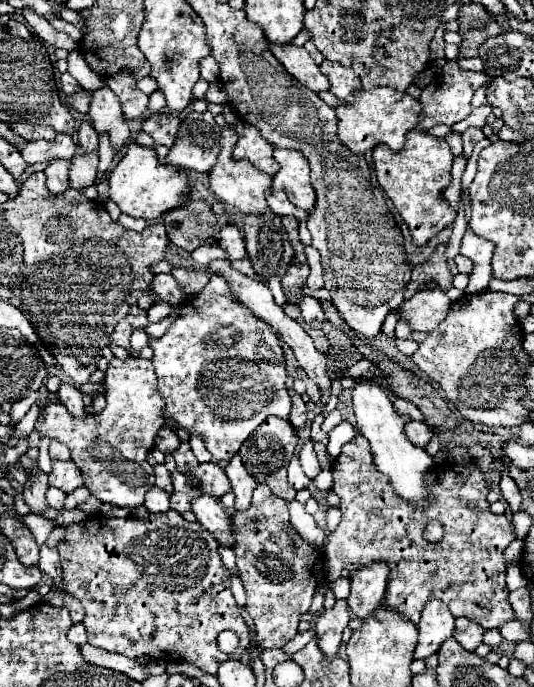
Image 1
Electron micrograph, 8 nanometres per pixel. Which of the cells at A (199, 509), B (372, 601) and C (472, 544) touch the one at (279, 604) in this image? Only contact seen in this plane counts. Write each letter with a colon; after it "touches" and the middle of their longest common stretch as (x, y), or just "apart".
A: touches (230, 529)
B: apart
C: touches (324, 564)

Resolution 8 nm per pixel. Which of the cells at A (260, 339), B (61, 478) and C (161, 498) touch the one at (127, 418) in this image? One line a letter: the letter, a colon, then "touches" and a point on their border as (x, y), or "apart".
A: touches (158, 391)
B: touches (80, 470)
C: touches (146, 493)

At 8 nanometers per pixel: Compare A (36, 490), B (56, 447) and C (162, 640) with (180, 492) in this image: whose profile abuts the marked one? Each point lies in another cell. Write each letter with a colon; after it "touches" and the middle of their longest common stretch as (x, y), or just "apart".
A: apart
B: apart
C: touches (178, 512)

